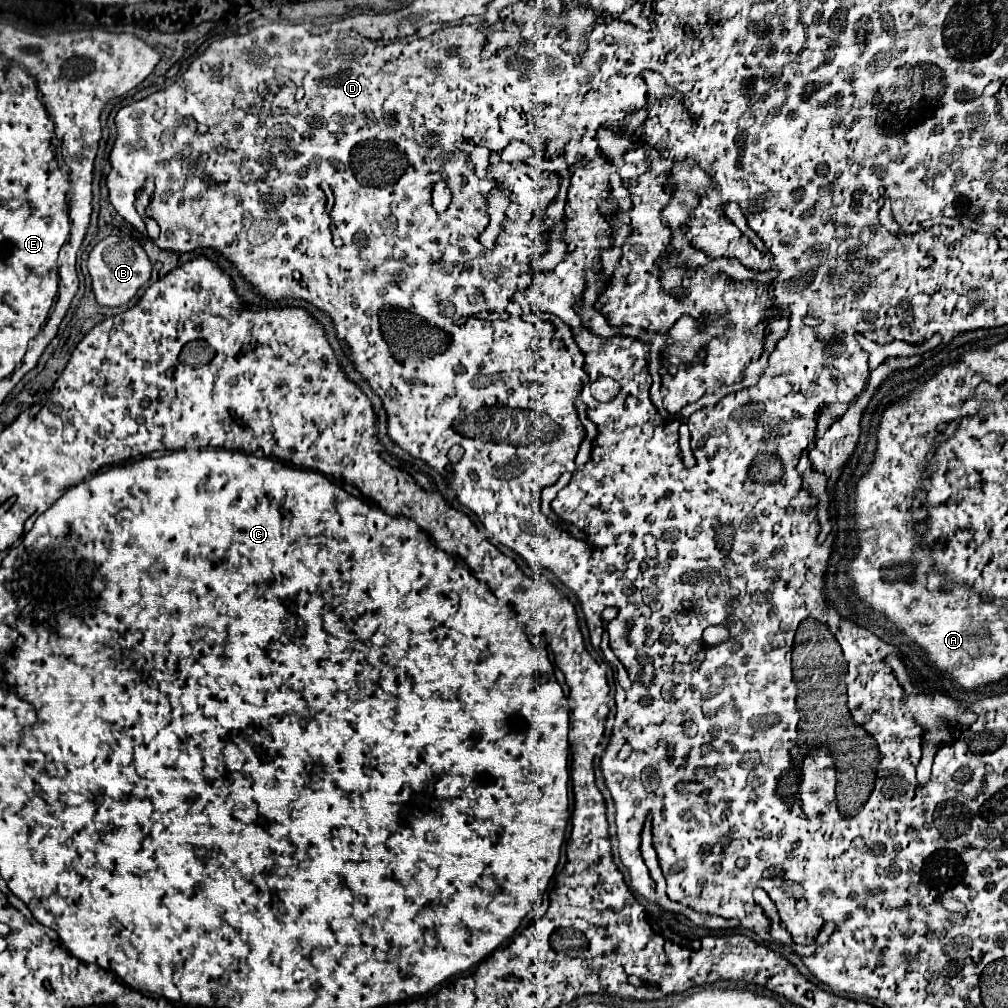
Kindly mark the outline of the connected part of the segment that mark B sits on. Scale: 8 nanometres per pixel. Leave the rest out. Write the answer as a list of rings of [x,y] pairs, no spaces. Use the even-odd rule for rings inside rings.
[[[107,236],[101,240],[89,254],[87,260],[89,274],[93,278],[93,294],[101,306],[123,306],[127,304],[137,290],[151,278],[151,262],[145,250],[129,236]]]

